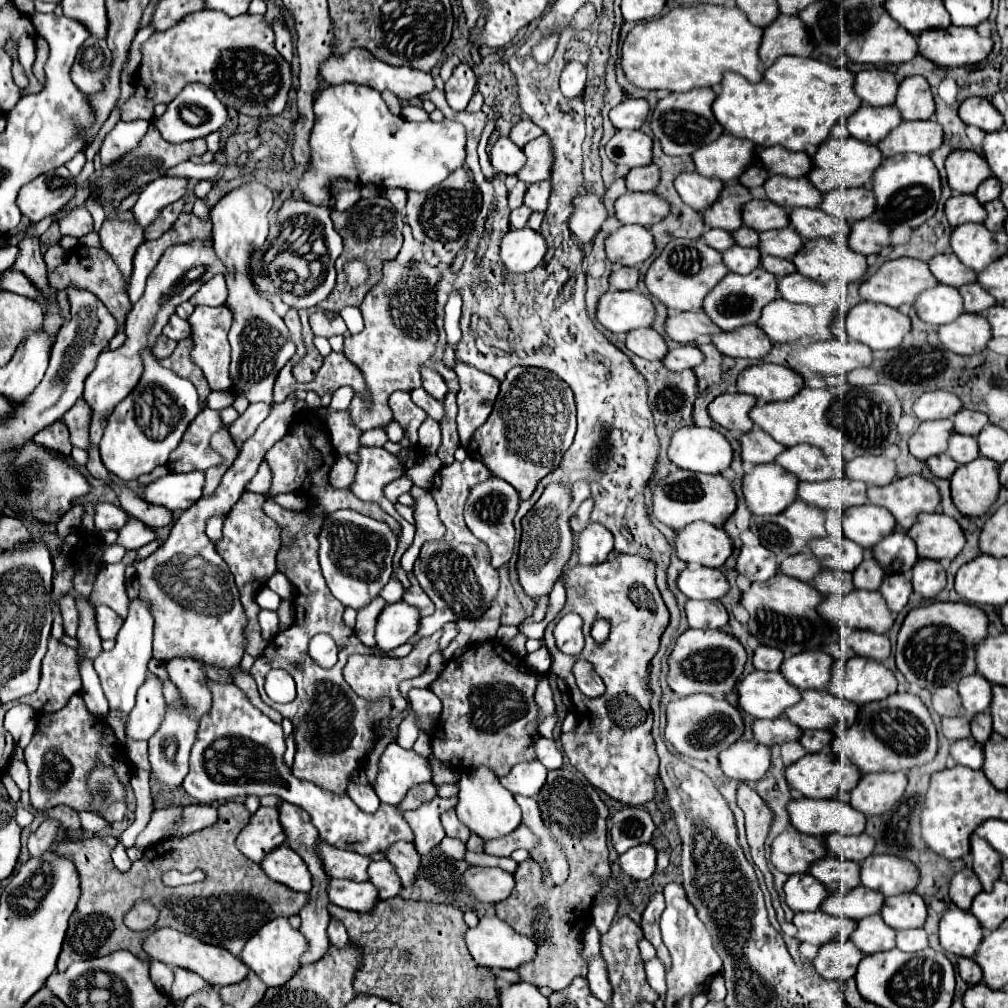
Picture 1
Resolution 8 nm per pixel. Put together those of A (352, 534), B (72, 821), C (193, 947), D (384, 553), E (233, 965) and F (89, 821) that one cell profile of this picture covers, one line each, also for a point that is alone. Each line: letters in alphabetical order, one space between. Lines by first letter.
A D
B
C E
F

